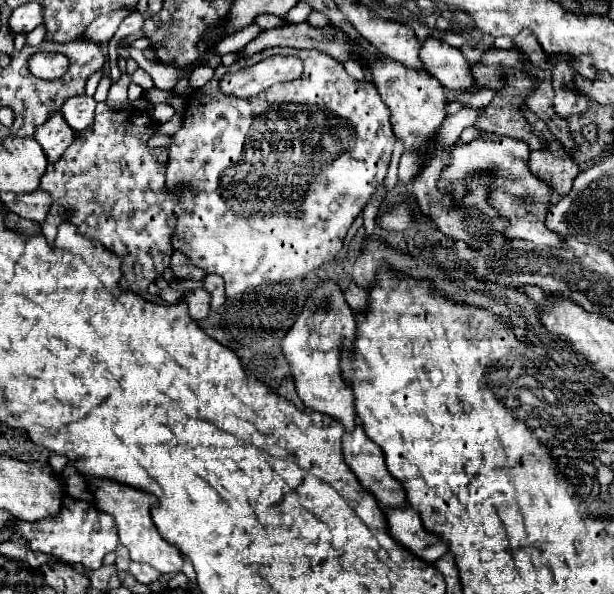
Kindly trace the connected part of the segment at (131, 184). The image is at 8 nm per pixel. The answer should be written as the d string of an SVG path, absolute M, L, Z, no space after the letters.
M100 102L96 106L94 126L78 132L76 142L62 154L62 158L56 164L48 164L40 182L40 188L52 194L50 212L42 224L42 234L48 238L48 242L54 242L56 226L64 220L70 220L78 228L78 232L102 242L106 248L116 252L116 256L122 260L122 286L132 292L144 292L150 284L154 284L170 266L170 258L174 254L172 230L176 228L174 206L178 204L178 194L166 192L168 150L148 146L148 140L154 134L156 124L148 116L138 118L136 114L132 114L130 108L114 110L106 102Z

